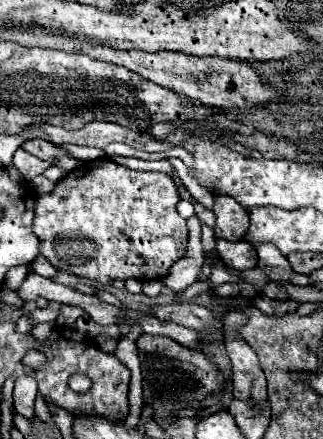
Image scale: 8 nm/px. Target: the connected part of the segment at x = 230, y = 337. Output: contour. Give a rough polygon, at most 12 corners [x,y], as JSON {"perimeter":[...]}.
{"perimeter":[[225,314],[225,346],[233,364],[233,396],[267,402],[257,354],[239,338],[245,314]]}

